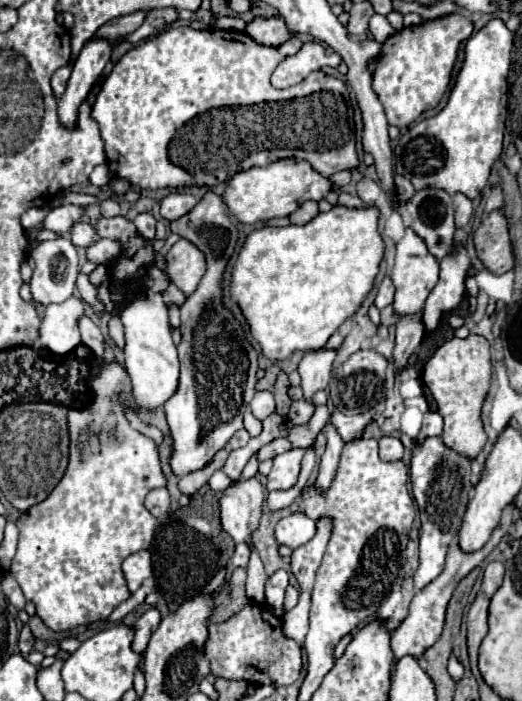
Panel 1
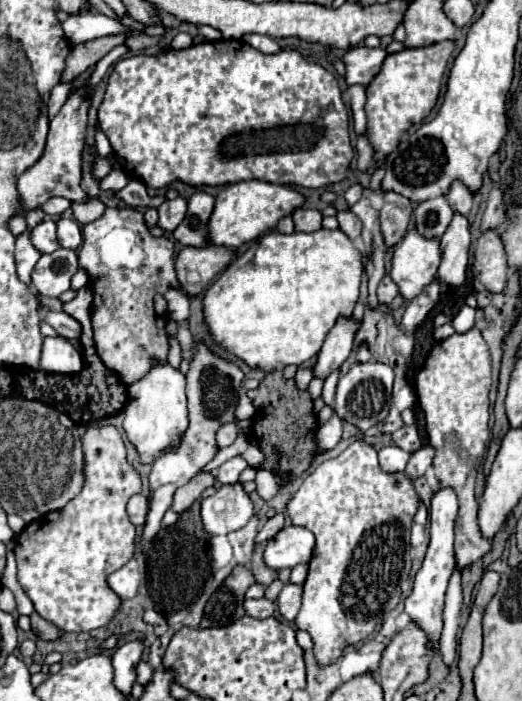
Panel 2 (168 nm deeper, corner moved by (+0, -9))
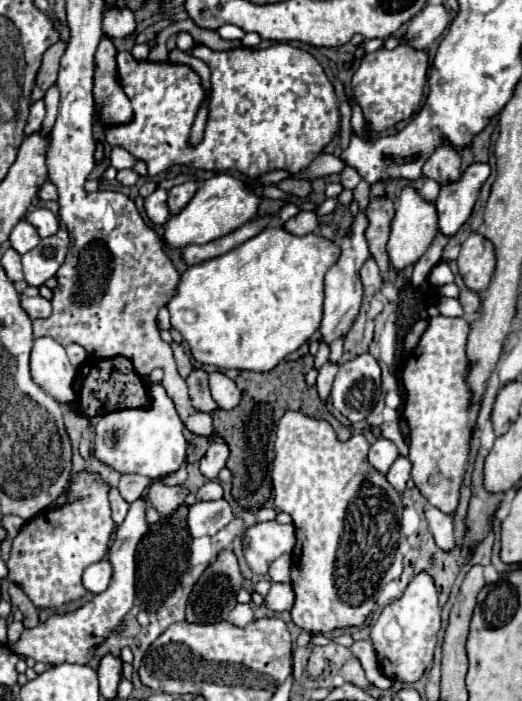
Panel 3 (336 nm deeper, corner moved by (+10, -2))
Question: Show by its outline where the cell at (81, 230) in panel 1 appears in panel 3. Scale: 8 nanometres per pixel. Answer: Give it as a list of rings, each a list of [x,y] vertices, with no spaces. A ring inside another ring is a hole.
[[[44,207],[36,209],[34,213],[28,213],[26,219],[38,229],[40,237],[52,237],[60,229],[60,219],[50,209],[44,209]]]

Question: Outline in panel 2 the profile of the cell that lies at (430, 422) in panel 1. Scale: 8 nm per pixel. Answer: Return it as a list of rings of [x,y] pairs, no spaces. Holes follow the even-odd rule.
[[[422,446],[420,450],[416,450],[416,452],[410,456],[410,462],[408,462],[406,470],[404,470],[406,478],[414,482],[416,478],[424,476],[426,468],[432,464],[432,458],[434,458],[434,448],[432,448],[432,446]]]

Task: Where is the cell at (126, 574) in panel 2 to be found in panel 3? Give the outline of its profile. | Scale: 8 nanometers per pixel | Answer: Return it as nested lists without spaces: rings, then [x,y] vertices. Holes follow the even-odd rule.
[[[108,559],[90,565],[82,575],[82,583],[90,593],[104,593],[110,585],[110,579],[112,579],[112,565]]]

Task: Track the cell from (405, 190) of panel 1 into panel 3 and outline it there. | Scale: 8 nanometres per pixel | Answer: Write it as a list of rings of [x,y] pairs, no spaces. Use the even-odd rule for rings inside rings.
[[[388,195],[374,197],[368,205],[368,211],[366,211],[366,219],[368,219],[366,241],[368,241],[370,253],[376,259],[382,273],[388,271],[386,243],[388,243],[388,237],[390,237],[390,227],[392,227],[394,213],[396,213],[394,201]]]

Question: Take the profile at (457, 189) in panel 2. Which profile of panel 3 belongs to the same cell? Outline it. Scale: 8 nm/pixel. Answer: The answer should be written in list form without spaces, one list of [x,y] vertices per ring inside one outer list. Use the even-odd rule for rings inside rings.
[[[444,143],[440,147],[440,151],[436,151],[432,155],[432,159],[428,159],[428,163],[424,165],[424,177],[438,181],[440,185],[448,185],[448,183],[456,183],[462,175],[460,169],[460,153],[452,147],[448,147],[448,143]]]

